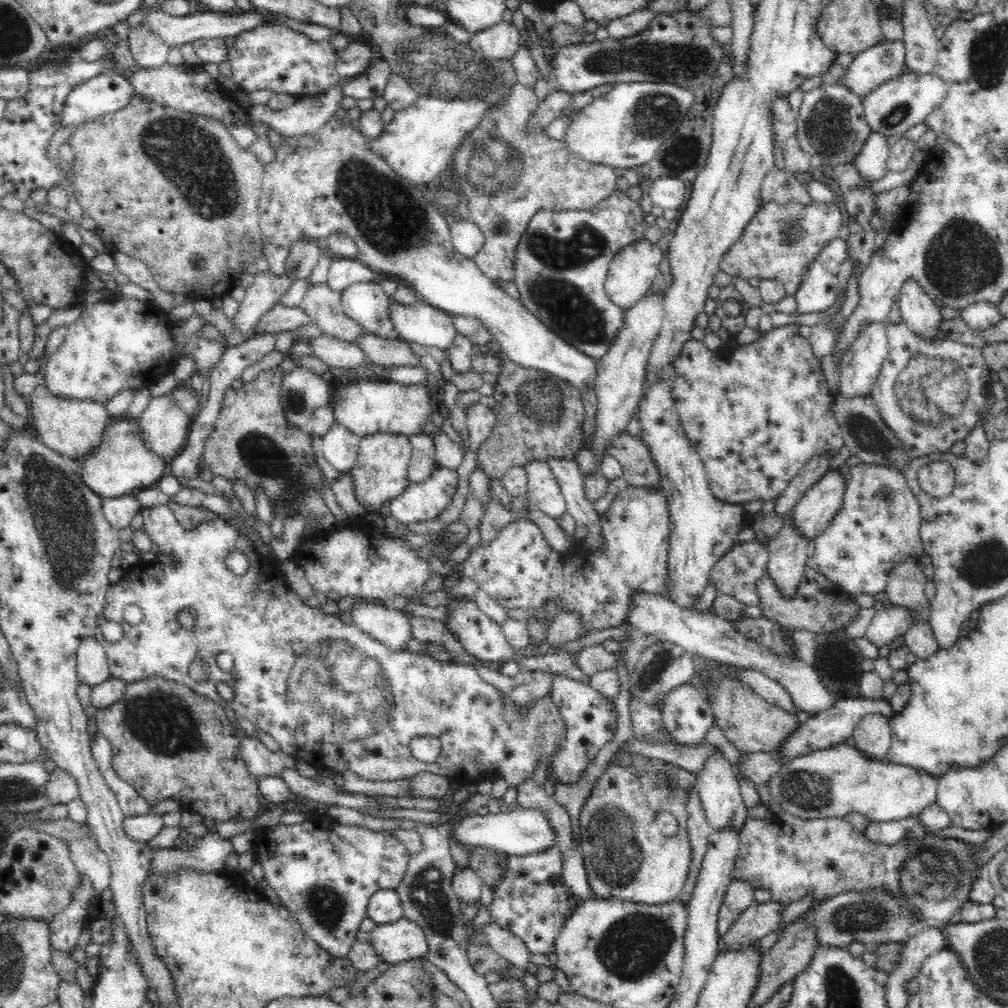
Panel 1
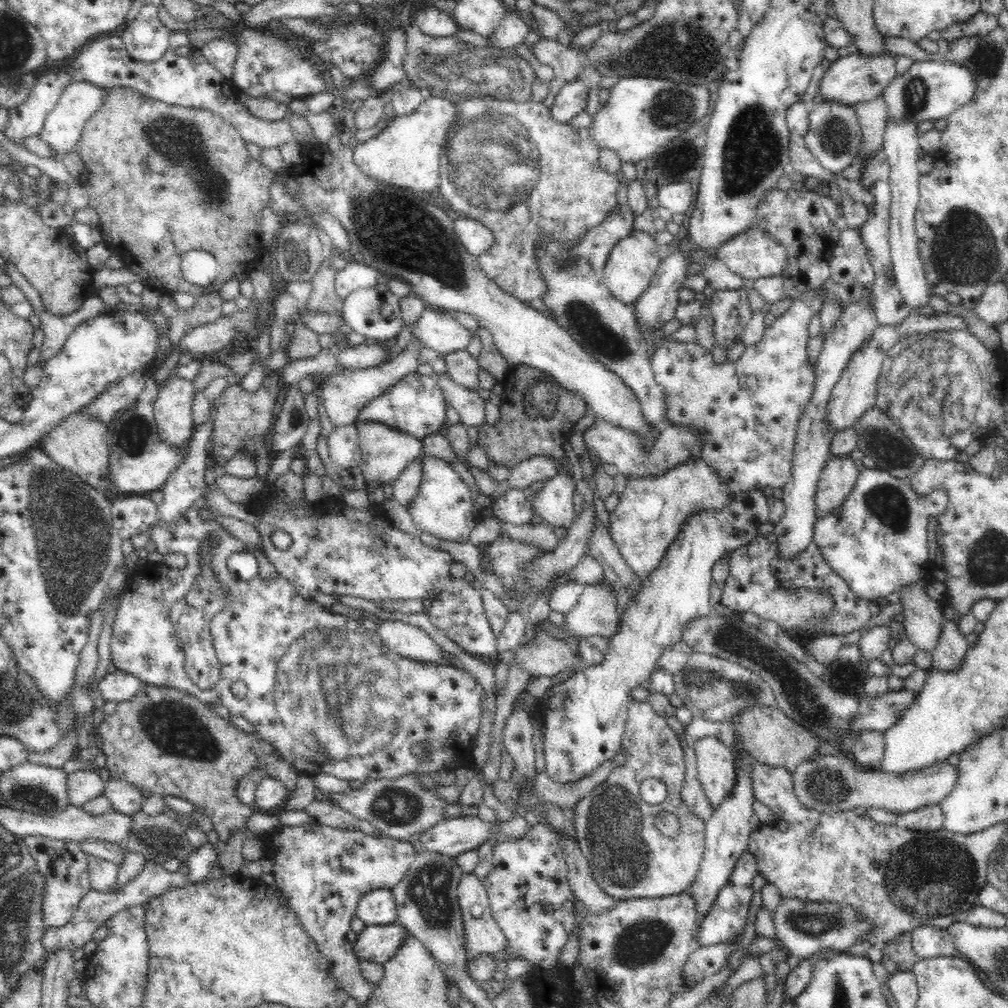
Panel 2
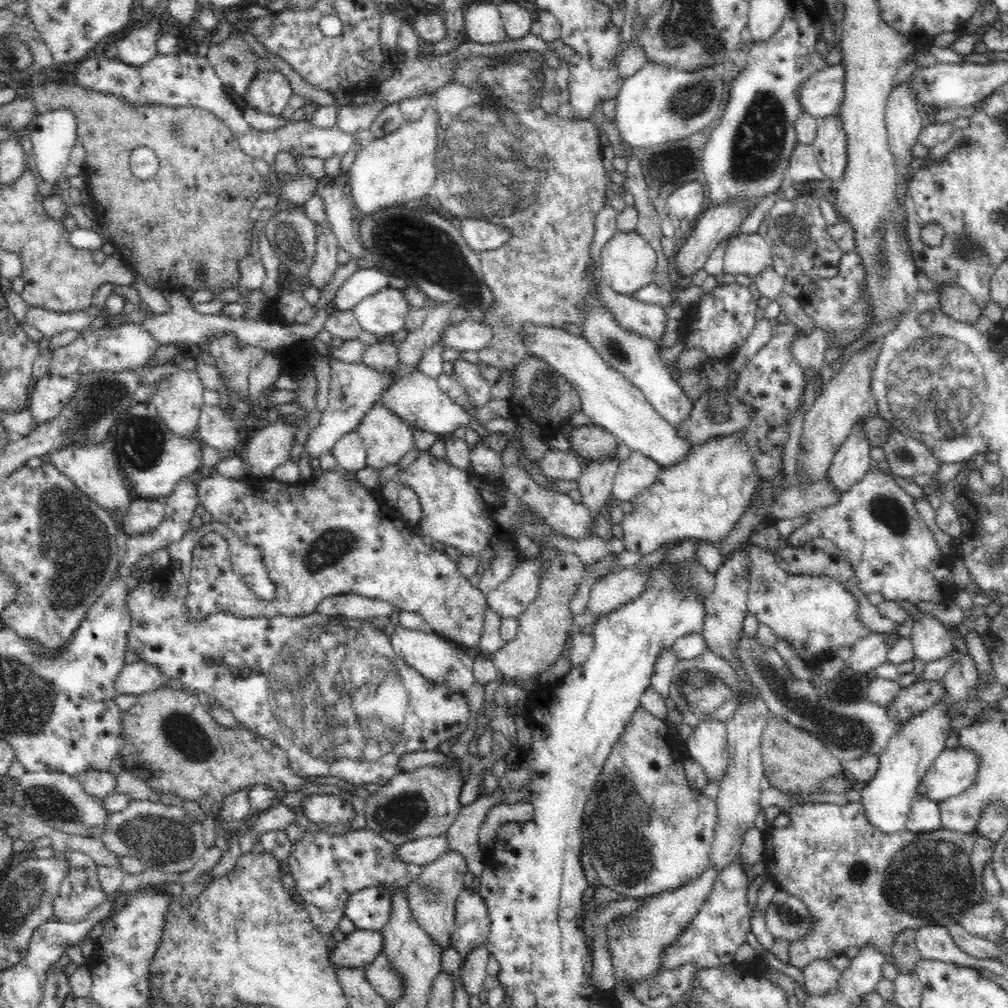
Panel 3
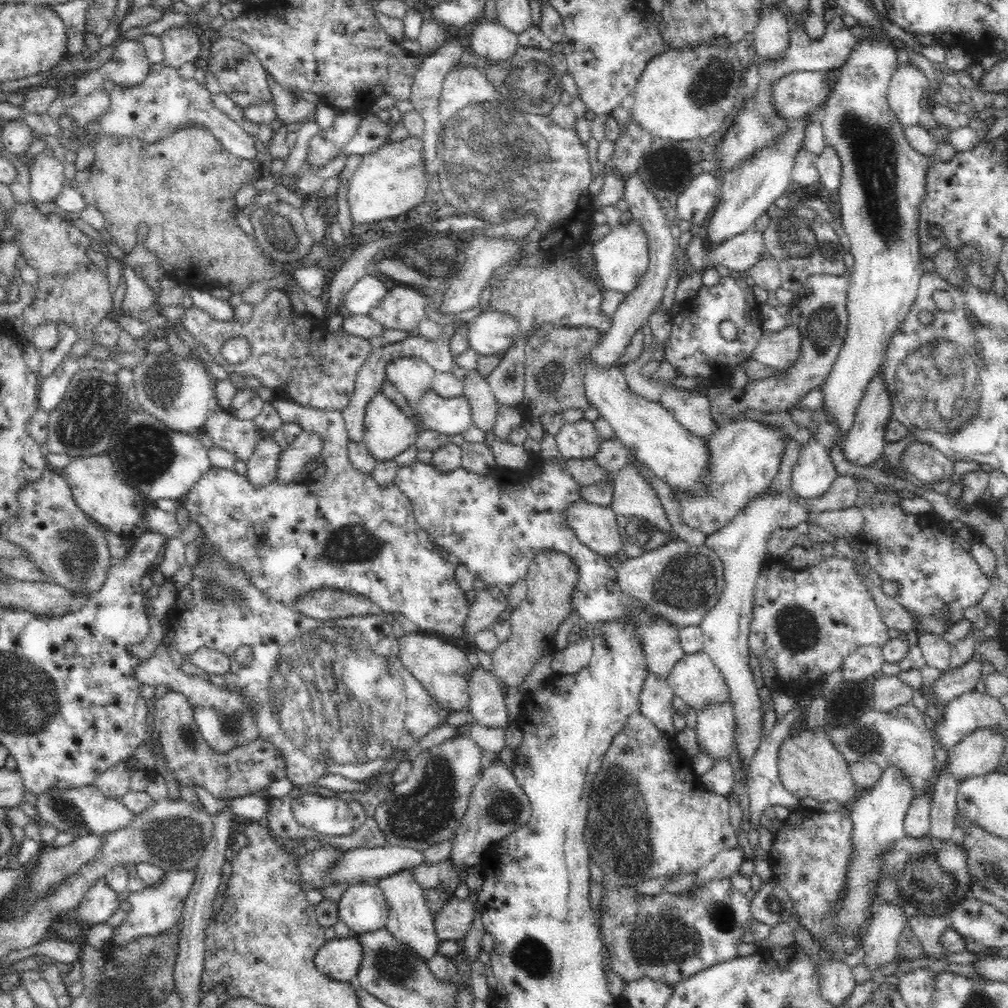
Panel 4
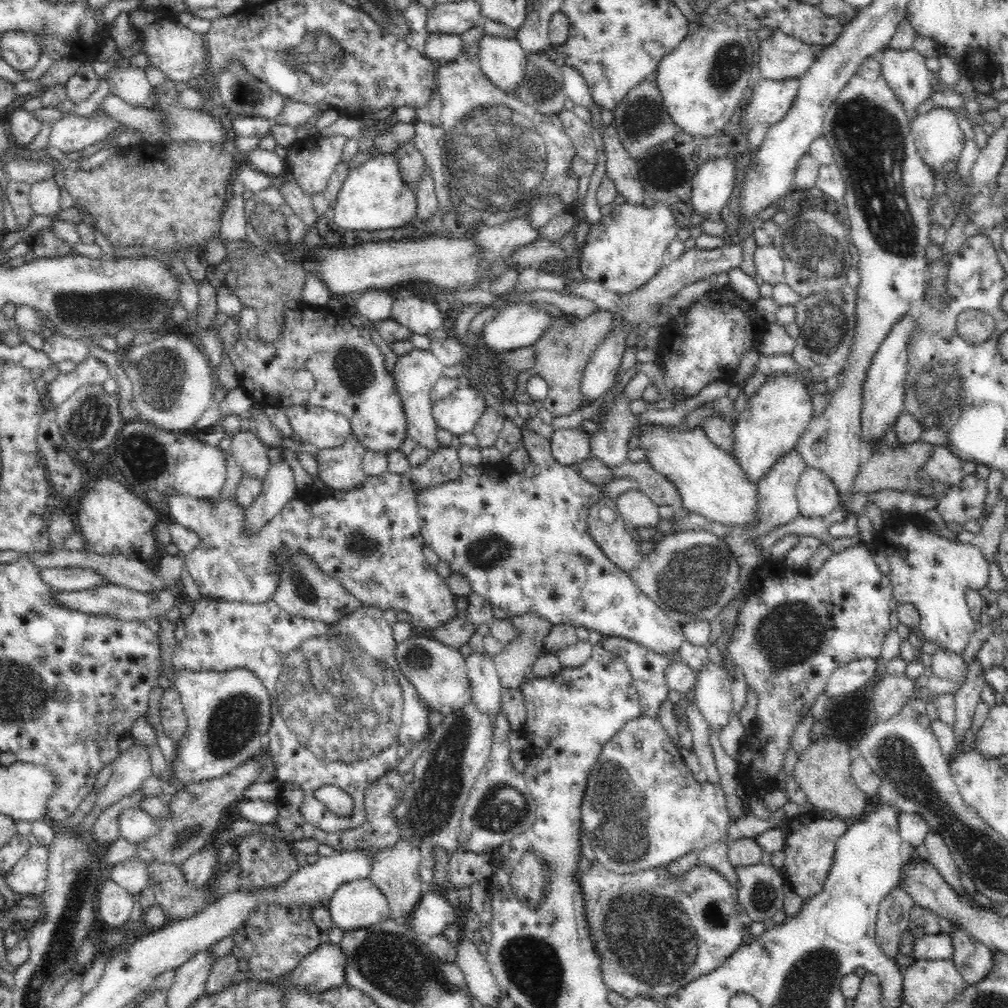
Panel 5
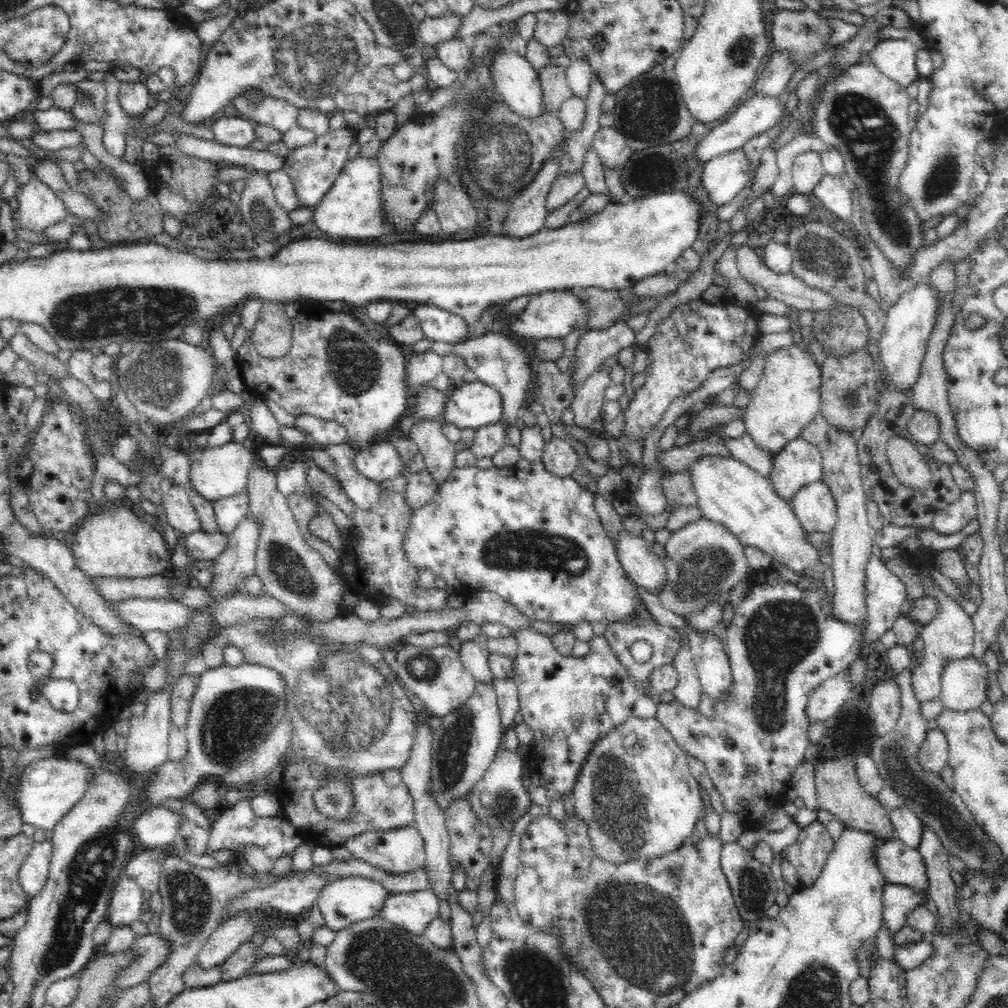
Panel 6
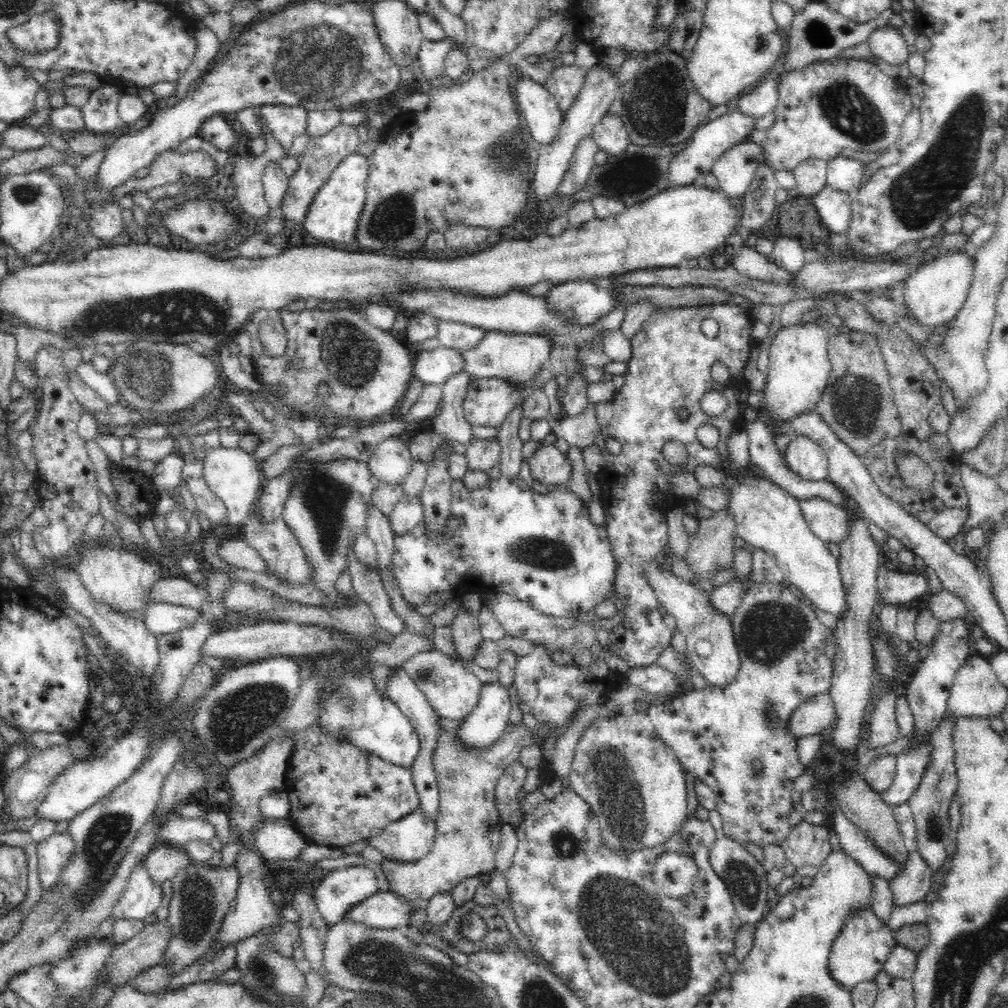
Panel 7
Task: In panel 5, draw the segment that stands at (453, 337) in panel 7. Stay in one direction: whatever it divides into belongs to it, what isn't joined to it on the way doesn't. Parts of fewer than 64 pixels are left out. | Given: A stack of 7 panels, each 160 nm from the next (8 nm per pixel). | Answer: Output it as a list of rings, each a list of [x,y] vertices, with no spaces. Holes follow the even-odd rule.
[[[411,294],[407,299],[394,301],[391,318],[413,334],[430,335],[435,330],[449,330],[449,315],[440,312],[437,302],[421,300]]]

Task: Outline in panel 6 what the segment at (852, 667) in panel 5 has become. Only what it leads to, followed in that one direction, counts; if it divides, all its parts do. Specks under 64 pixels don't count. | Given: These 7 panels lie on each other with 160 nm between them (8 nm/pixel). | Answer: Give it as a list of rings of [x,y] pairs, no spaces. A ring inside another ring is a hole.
[[[844,671],[827,678],[807,698],[806,710],[804,711],[806,711],[808,723],[826,722],[834,714],[838,714],[851,697],[850,681],[848,681],[848,675]]]

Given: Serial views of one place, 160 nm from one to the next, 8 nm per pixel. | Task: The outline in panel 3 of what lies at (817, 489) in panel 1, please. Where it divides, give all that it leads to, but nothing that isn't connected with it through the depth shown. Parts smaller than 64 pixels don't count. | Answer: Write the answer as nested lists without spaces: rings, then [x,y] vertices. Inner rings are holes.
[[[858,420],[850,430],[846,441],[840,445],[828,470],[827,480],[844,493],[859,482],[872,469],[870,450],[872,445],[863,429],[864,421]]]

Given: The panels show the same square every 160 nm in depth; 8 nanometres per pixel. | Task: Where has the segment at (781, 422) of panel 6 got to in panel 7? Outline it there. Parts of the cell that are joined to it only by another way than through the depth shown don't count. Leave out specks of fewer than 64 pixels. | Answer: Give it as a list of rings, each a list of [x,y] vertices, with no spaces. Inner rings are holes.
[[[816,320],[812,322],[796,322],[790,326],[783,326],[775,333],[769,344],[769,368],[763,387],[763,404],[758,409],[760,418],[767,412],[771,420],[784,422],[792,420],[794,416],[816,408],[831,371],[831,362],[828,356],[828,330]]]

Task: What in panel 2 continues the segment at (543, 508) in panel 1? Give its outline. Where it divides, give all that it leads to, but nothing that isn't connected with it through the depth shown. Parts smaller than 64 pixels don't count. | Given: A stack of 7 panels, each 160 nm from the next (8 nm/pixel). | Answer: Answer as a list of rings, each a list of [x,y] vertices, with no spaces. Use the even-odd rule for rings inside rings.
[[[563,474],[546,480],[544,488],[532,497],[532,507],[548,525],[570,529],[575,521],[574,479]]]

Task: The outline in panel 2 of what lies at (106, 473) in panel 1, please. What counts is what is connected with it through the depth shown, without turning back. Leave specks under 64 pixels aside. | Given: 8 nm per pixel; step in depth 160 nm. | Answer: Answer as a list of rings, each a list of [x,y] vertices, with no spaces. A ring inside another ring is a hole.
[[[148,379],[136,404],[120,412],[115,420],[107,425],[110,440],[108,451],[111,452],[110,485],[112,491],[116,491],[116,496],[150,496],[153,492],[162,490],[168,476],[184,461],[186,454],[172,444],[164,443],[160,437],[154,412],[158,392],[152,379]]]

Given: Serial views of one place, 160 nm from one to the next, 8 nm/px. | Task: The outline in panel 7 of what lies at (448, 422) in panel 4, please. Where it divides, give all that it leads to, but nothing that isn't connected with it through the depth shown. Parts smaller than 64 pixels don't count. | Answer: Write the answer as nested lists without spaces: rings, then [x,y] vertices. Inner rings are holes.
[[[541,367],[538,374],[528,380],[522,388],[518,388],[517,384],[512,384],[509,380],[503,378],[476,378],[471,380],[467,388],[467,395],[463,400],[463,409],[466,420],[472,426],[500,426],[502,421],[510,414],[518,405],[523,402],[536,390],[544,388],[545,384],[553,377],[552,371]]]

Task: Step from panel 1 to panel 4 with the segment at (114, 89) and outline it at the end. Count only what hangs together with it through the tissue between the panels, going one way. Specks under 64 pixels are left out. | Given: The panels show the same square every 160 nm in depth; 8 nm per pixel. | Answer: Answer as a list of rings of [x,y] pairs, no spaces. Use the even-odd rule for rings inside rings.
[[[50,147],[41,152],[30,168],[29,196],[32,202],[54,202],[64,186],[64,164],[60,163]]]

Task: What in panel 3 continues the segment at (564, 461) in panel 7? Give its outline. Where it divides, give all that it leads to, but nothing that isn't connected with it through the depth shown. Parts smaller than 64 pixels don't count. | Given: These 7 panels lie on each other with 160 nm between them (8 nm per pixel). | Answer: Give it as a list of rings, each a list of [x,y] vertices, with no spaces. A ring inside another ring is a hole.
[[[594,423],[574,427],[568,438],[570,451],[576,451],[587,462],[616,457],[617,440],[612,433]]]

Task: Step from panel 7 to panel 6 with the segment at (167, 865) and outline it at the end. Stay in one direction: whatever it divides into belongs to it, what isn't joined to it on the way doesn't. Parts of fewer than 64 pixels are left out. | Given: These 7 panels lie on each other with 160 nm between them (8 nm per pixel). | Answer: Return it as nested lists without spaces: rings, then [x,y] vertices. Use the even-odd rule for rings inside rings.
[[[137,848],[124,865],[122,874],[126,874],[147,893],[159,890],[160,873],[166,853],[157,850]]]

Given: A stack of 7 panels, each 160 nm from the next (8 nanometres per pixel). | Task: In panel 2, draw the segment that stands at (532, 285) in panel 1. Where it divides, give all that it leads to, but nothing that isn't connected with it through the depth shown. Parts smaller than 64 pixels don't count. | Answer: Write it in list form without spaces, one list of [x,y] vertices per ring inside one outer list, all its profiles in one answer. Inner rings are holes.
[[[621,205],[617,215],[605,217],[599,225],[590,227],[574,250],[565,252],[558,241],[550,241],[550,244],[544,248],[536,250],[536,259],[539,271],[548,285],[543,301],[554,312],[556,324],[565,328],[576,339],[576,342],[579,342],[596,360],[608,367],[608,370],[615,372],[639,398],[647,422],[657,425],[668,418],[668,405],[664,389],[658,384],[651,367],[651,358],[648,354],[650,345],[647,338],[637,328],[632,305],[614,298],[604,282],[604,268],[610,252],[620,238],[626,238],[633,231],[632,222],[634,222],[632,211],[628,209],[628,205]]]

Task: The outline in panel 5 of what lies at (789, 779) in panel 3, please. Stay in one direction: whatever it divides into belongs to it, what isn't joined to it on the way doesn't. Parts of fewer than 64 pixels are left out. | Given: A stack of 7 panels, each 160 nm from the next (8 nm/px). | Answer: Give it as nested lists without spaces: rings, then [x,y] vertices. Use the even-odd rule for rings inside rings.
[[[826,734],[799,754],[794,768],[794,780],[799,790],[807,794],[807,800],[815,806],[818,814],[829,810],[834,817],[850,823],[858,820],[868,810],[872,799],[857,787],[850,774],[850,762],[848,746]]]

